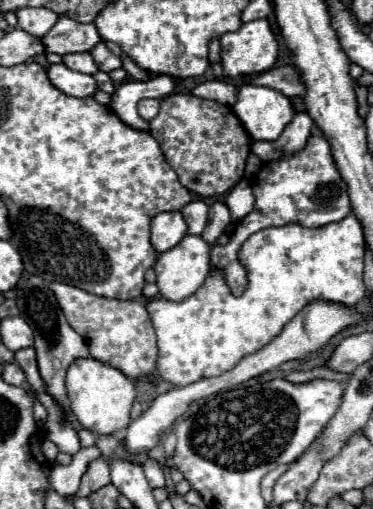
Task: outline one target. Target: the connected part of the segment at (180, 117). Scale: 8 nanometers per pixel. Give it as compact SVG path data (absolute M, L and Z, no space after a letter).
M168 95L162 99L160 113L150 121L150 133L160 143L180 183L204 199L226 195L244 177L250 155L250 133L228 105L194 95Z

